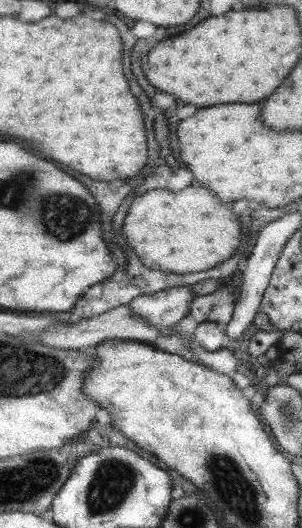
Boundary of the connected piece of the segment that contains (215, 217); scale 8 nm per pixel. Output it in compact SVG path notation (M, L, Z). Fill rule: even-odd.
M197 184L196 187L186 187L178 193L170 193L164 187L151 187L148 193L132 201L127 213L122 234L125 242L134 247L134 253L138 255L138 259L142 259L142 265L146 268L180 275L206 271L228 259L239 244L240 227L236 223L236 217L228 213L228 205L218 205L216 196L209 189Z

